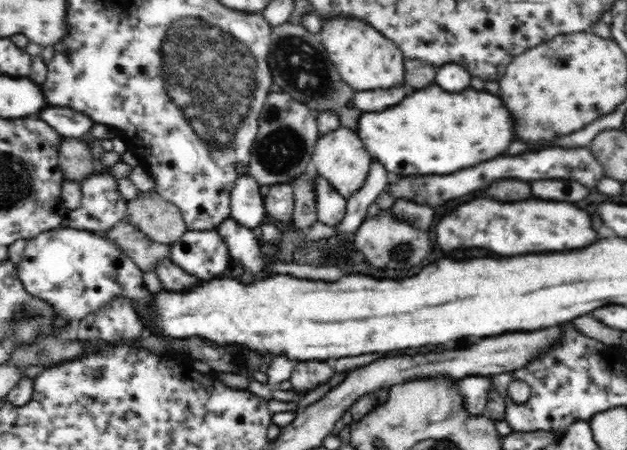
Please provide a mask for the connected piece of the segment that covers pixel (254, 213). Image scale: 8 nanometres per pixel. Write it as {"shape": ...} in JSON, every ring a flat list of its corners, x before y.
{"shape":[[249,174,241,175,230,191,230,215,240,226,252,230,264,219,265,200,260,196,261,184]]}

